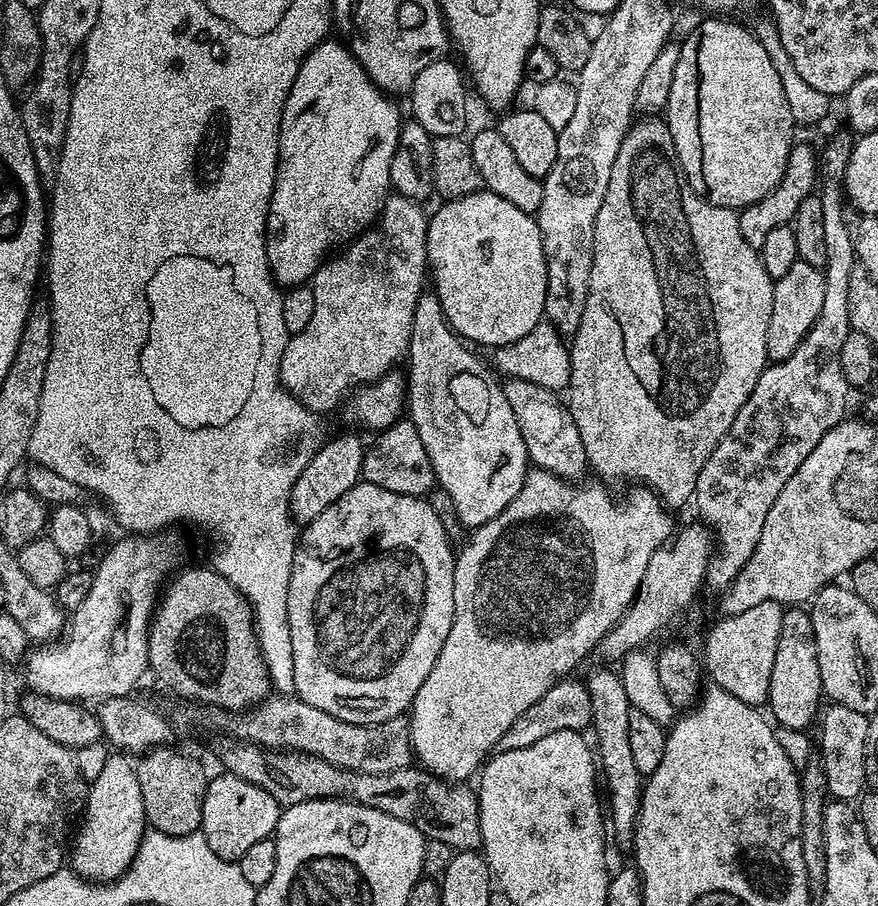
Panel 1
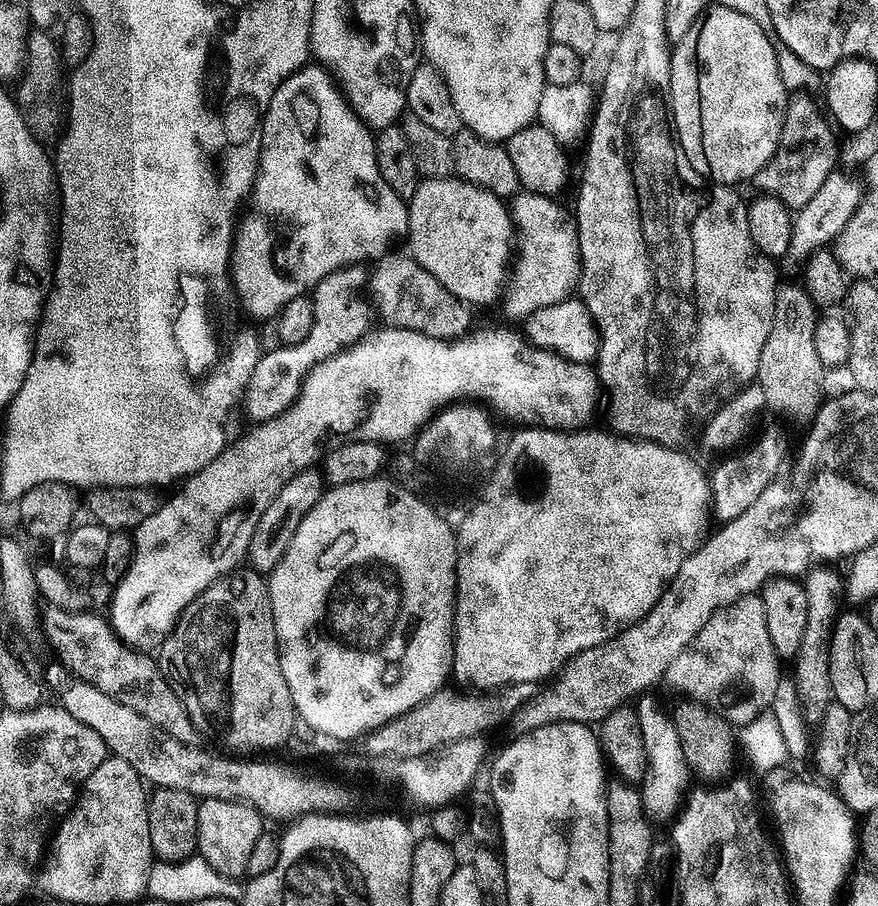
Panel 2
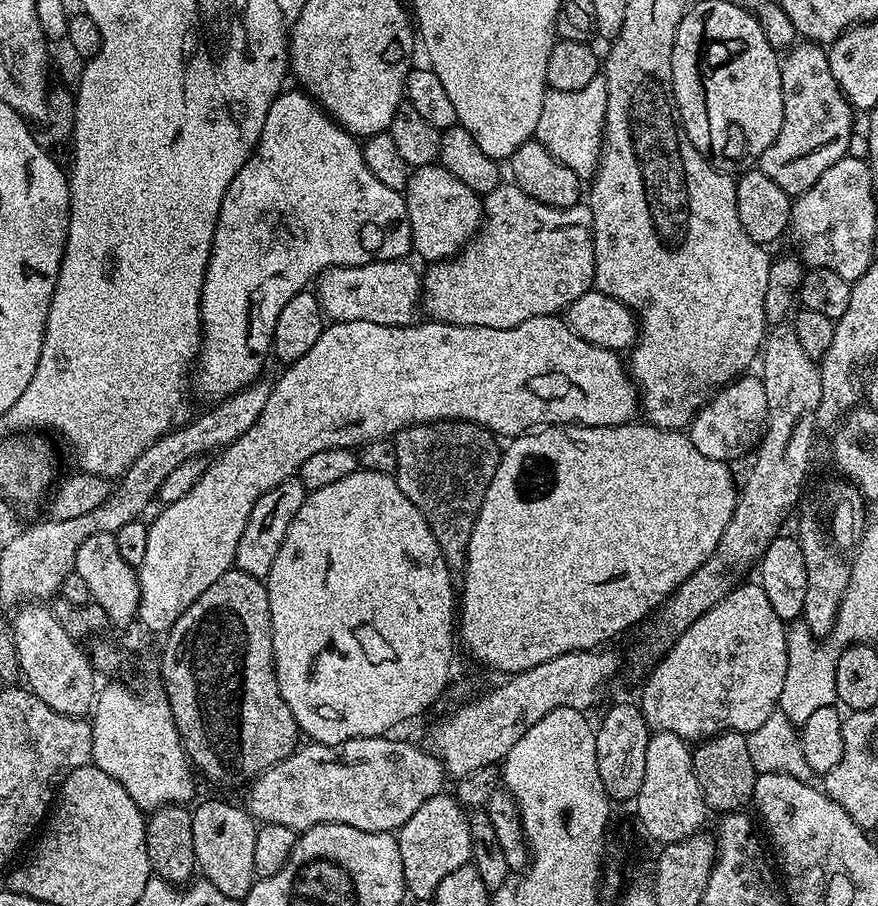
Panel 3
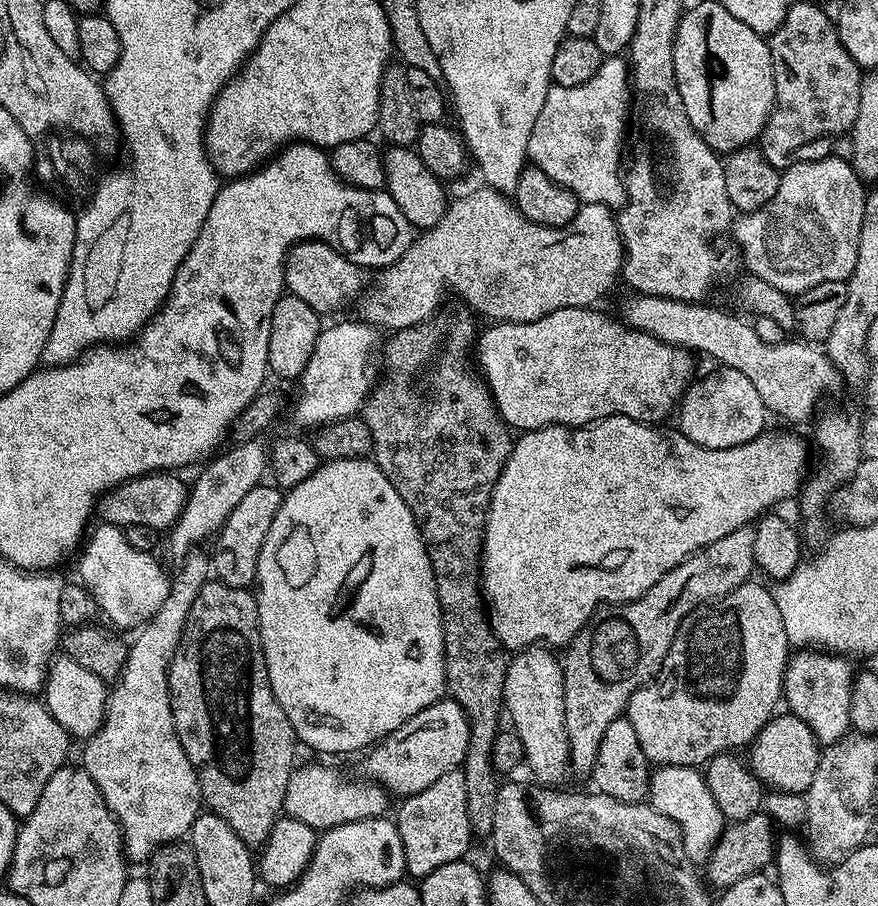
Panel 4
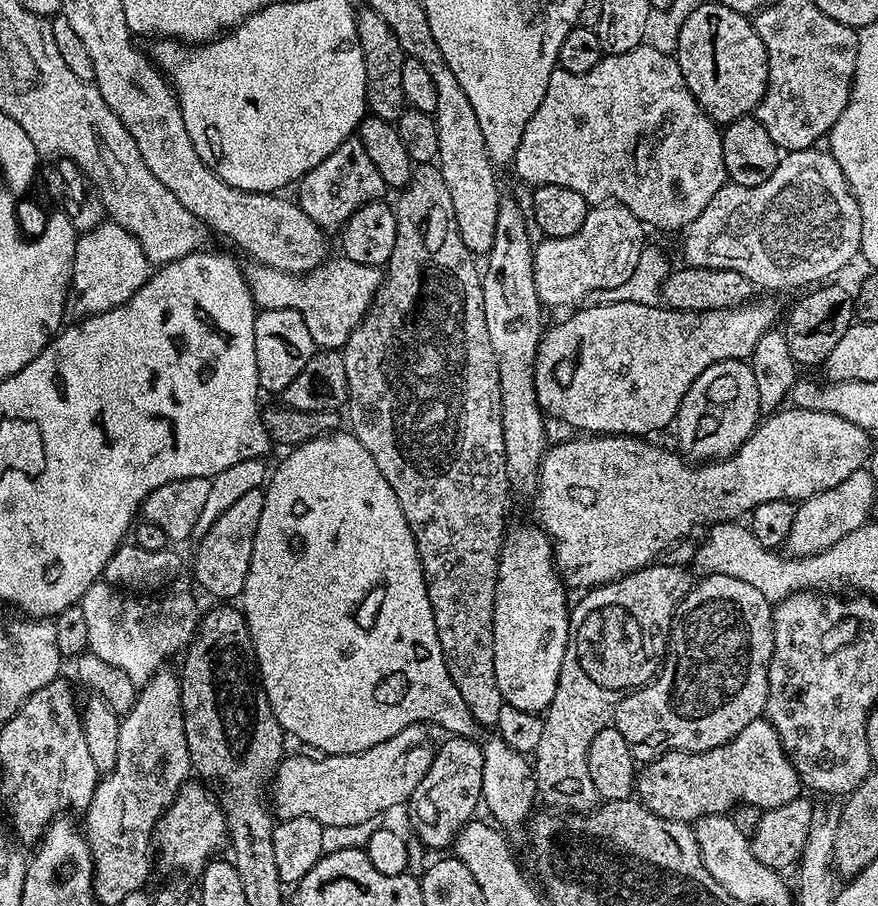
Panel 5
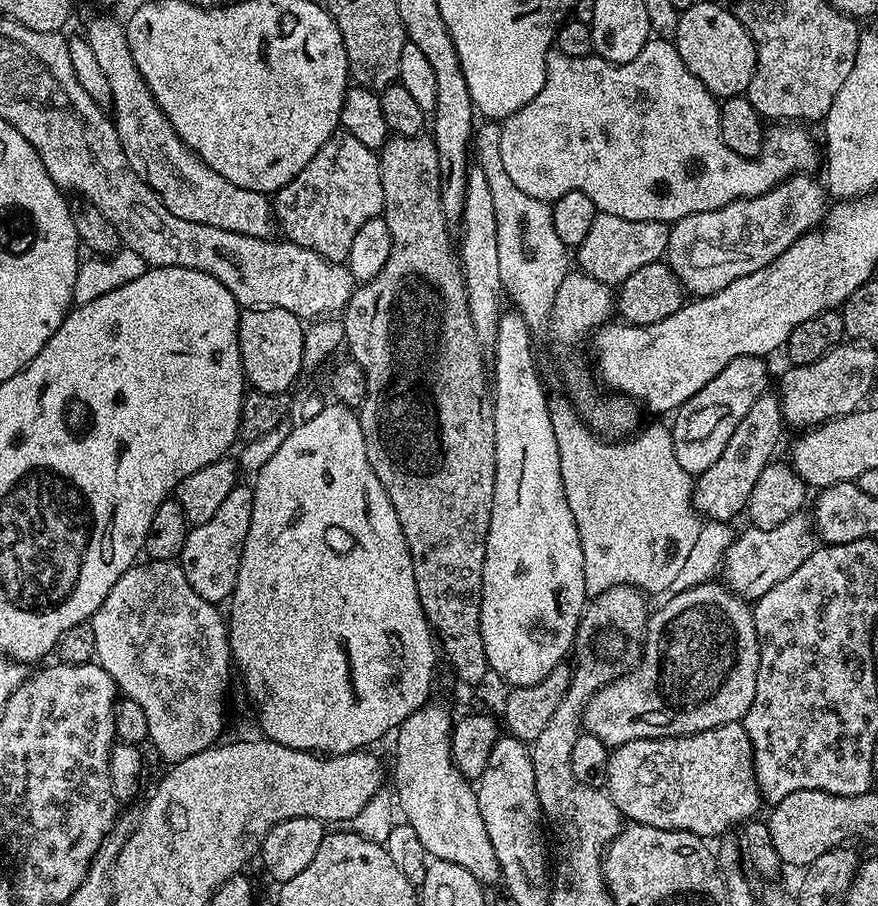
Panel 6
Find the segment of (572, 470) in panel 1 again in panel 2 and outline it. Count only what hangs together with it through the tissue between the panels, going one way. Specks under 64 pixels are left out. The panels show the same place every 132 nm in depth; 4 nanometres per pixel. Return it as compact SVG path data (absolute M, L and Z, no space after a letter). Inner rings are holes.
M411 255L381 256L370 276L370 292L371 288L376 298L375 307L382 312L385 325L414 330L439 340L461 339L469 335L473 327L469 305L454 298L454 294L450 294L450 290L446 290L446 286L442 286L442 282L438 282L438 278L434 278L434 274L425 270Z

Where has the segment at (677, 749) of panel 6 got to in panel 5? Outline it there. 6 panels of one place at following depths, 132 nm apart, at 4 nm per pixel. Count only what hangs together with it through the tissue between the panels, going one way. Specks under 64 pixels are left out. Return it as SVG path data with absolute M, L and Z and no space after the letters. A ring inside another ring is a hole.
M761 718L750 722L730 742L714 746L714 750L663 752L656 760L647 761L636 777L636 792L640 803L654 814L695 822L704 816L731 813L738 804L765 810L786 806L786 802L798 799L802 785L778 738L778 730Z

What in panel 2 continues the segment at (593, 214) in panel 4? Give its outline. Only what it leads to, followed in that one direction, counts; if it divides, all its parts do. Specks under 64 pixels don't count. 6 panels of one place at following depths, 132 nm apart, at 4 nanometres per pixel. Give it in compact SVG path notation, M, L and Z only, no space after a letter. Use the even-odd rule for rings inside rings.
M520 191L510 200L510 211L515 231L518 233L518 260L520 265L515 265L514 280L516 285L511 285L508 300L508 312L517 322L523 321L530 314L534 314L539 308L554 306L558 302L569 299L573 295L580 279L580 247L576 237L576 227L568 219L564 218L563 212L557 201L551 196L539 196L533 192Z

